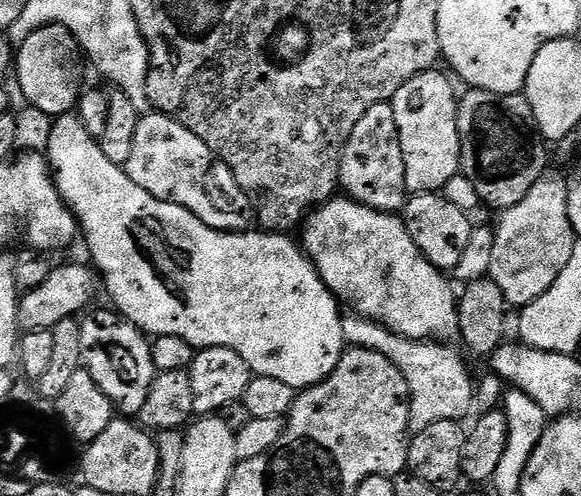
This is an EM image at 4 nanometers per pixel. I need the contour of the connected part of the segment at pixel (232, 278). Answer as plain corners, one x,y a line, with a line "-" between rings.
70,112
61,115
52,123
49,131
49,149
47,151
47,161
49,169
55,175
57,190
61,194
61,199
65,201
66,206
72,210
77,218
77,225
80,233
83,235
83,242
89,245
89,254
93,257
92,265
99,275
100,281
109,289
109,294
113,297
112,305
119,311
121,317
126,318
128,322
138,326
145,331
146,335
156,336
179,336
187,340
194,348
204,348
206,346
231,346
243,360
247,360
250,370
254,375
272,376
274,380
283,380
283,384
291,384
291,388
298,392
307,386
314,386
323,381
339,364
342,354
347,349
347,343
343,336
343,313
342,307
329,289
323,284
323,280
317,274
312,262
305,257
305,251
296,241
293,242
288,233
275,234
272,232
262,232
257,228
249,228
244,232
234,232
231,230
216,230
203,220
199,220
187,208
176,206
170,202
159,200
151,196
151,192
143,192
135,180
131,180
125,175
122,167
111,164
107,156
103,156
103,148
100,141
94,138
91,132
81,123
80,117
76,113

